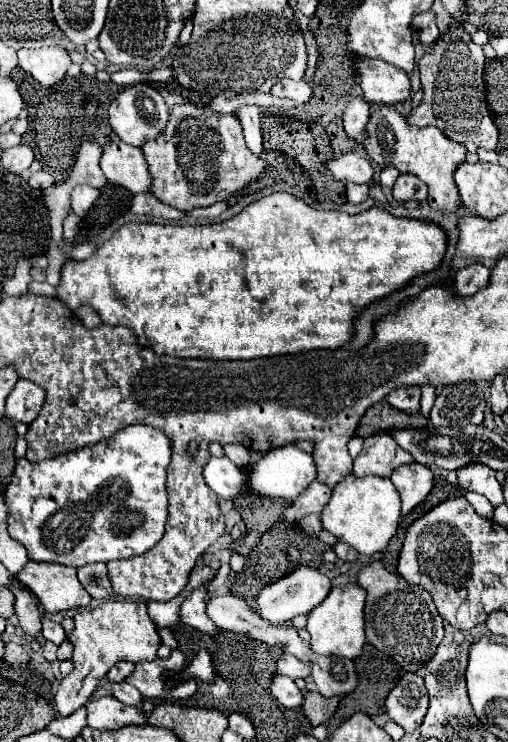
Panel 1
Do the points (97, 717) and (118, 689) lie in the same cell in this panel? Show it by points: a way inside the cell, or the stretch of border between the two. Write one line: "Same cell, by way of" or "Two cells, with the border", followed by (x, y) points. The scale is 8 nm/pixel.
Two cells, with the border (111, 695), (114, 696), (114, 698), (120, 700), (120, 702), (123, 702), (128, 706), (143, 711)

